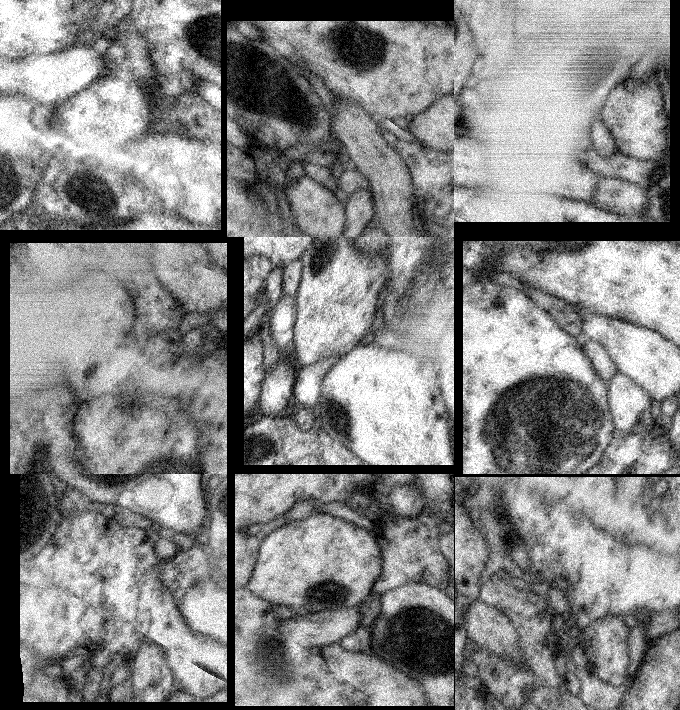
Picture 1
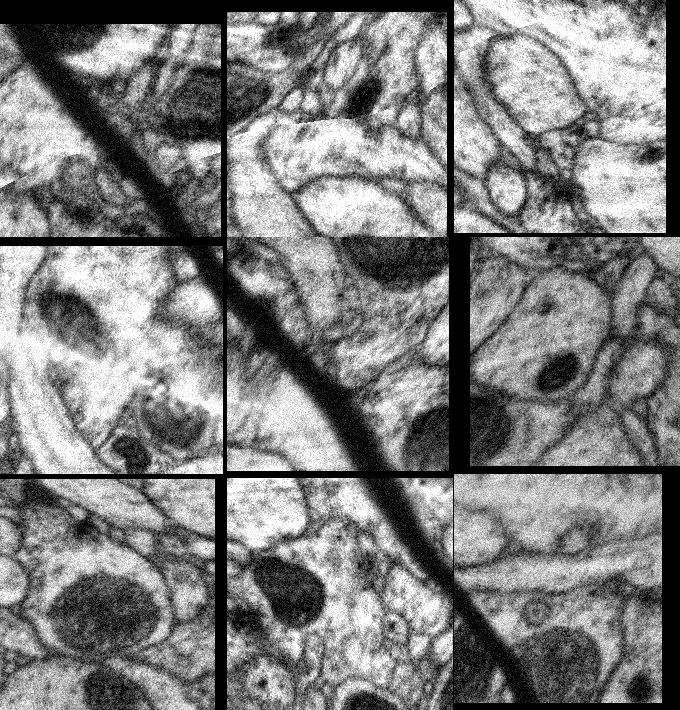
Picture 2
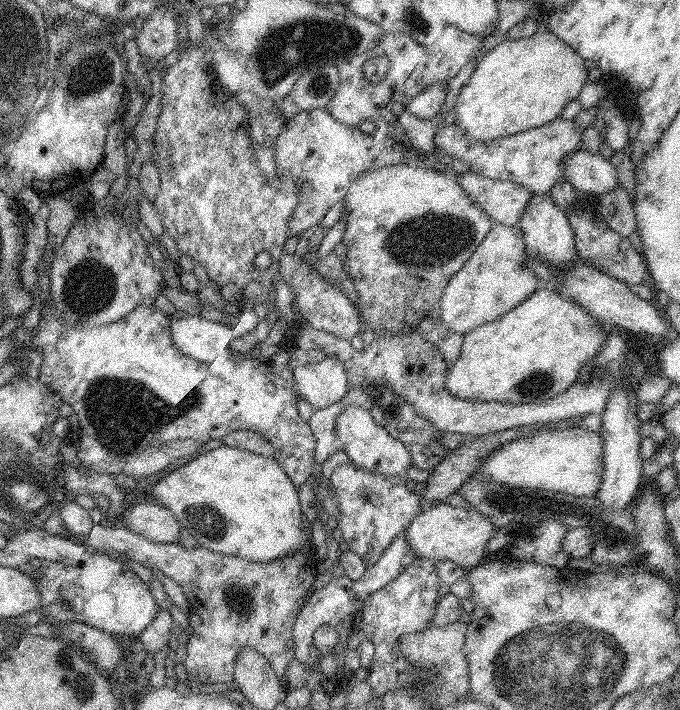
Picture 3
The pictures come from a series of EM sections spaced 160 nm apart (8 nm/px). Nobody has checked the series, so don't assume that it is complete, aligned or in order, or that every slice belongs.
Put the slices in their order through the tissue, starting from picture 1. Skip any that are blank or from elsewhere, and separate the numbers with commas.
1, 2, 3

